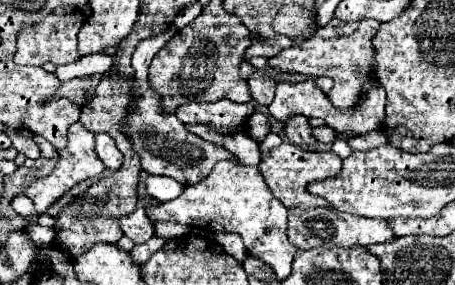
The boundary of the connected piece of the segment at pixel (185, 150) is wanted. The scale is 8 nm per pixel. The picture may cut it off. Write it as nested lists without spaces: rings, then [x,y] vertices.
[[[169,27],[161,35],[147,37],[137,43],[135,53],[131,57],[131,65],[135,69],[135,105],[127,109],[127,117],[123,121],[121,131],[129,137],[129,141],[133,141],[133,149],[139,155],[143,171],[149,171],[151,175],[167,175],[179,181],[181,185],[193,185],[193,183],[201,183],[201,179],[209,175],[209,171],[217,161],[233,159],[237,163],[237,159],[223,147],[189,133],[173,113],[163,111],[161,99],[149,87],[149,63],[153,55],[175,35],[175,31],[177,31],[175,27]]]

